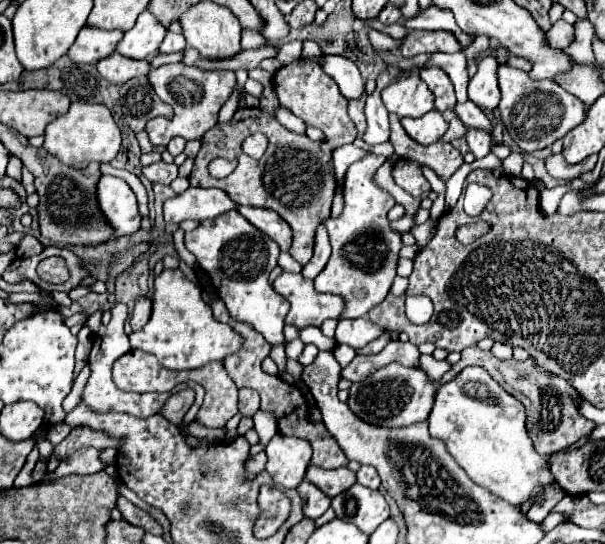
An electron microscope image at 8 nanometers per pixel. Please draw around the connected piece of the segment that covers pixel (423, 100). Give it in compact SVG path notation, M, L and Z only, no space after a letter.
M419 75L397 81L393 87L387 87L381 97L387 111L399 117L421 117L433 109L433 93Z

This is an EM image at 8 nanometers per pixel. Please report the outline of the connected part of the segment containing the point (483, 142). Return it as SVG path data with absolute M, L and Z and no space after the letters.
M469 129L467 143L469 143L469 151L471 151L477 159L485 157L485 155L491 151L491 137L489 137L489 133L485 133L485 131Z

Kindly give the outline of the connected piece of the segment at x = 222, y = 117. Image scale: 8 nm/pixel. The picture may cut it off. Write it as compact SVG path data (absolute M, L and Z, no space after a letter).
M235 87L235 93L231 95L231 99L219 111L219 123L227 123L233 117L233 113L237 111L237 99L239 99L239 93L237 93L237 87Z

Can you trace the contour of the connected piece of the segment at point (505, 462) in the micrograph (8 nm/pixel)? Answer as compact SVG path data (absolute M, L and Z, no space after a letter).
M467 367L453 381L437 385L429 433L445 443L449 455L473 483L511 505L525 505L529 499L539 501L543 487L555 481L525 431L523 405L501 389L483 367Z

